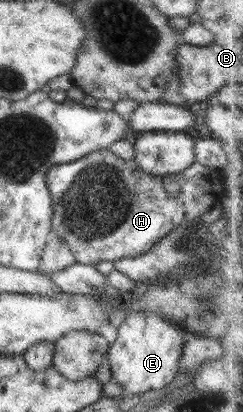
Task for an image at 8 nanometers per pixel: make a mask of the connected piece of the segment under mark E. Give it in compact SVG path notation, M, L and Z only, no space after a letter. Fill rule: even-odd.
M141 310L125 312L125 318L117 328L116 339L108 346L105 357L112 381L122 387L123 396L140 396L144 391L164 389L175 378L183 333L181 325L166 321L155 313Z

